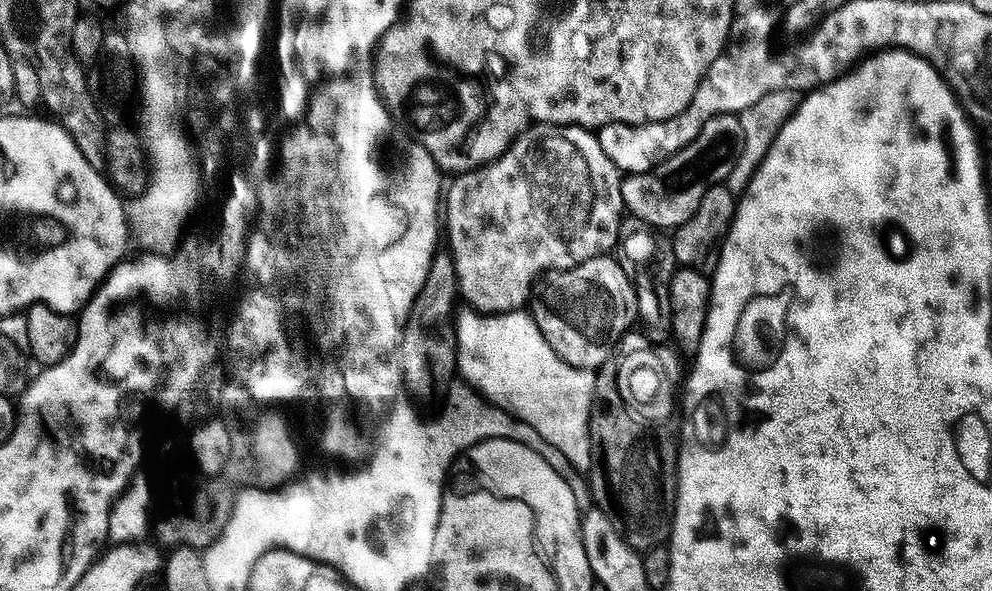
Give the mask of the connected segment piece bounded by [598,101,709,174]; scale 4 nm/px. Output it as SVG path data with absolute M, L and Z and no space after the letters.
M694 101L682 114L674 118L666 118L649 124L605 124L599 129L600 145L606 154L619 166L621 173L635 174L637 172L652 172L655 164L671 158L675 152L683 150L687 144L692 144L705 131L709 124L704 121L704 106L698 106Z

